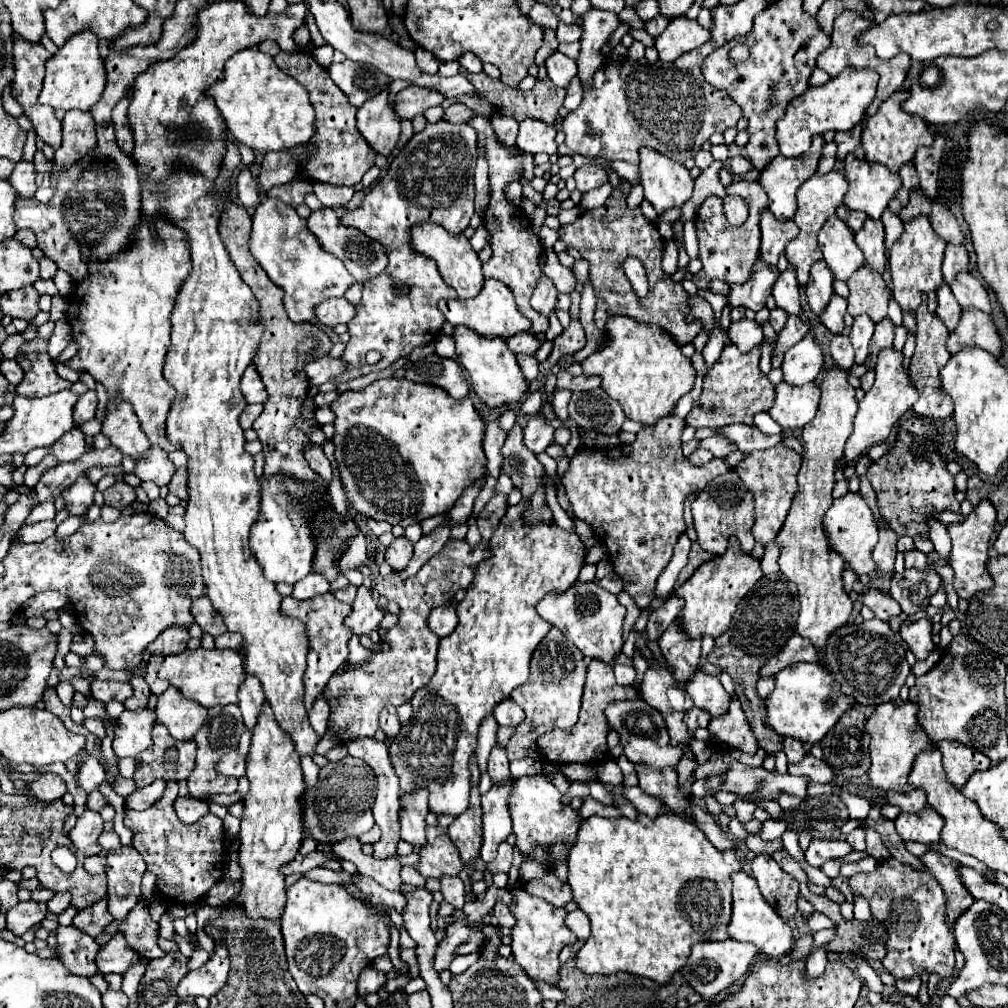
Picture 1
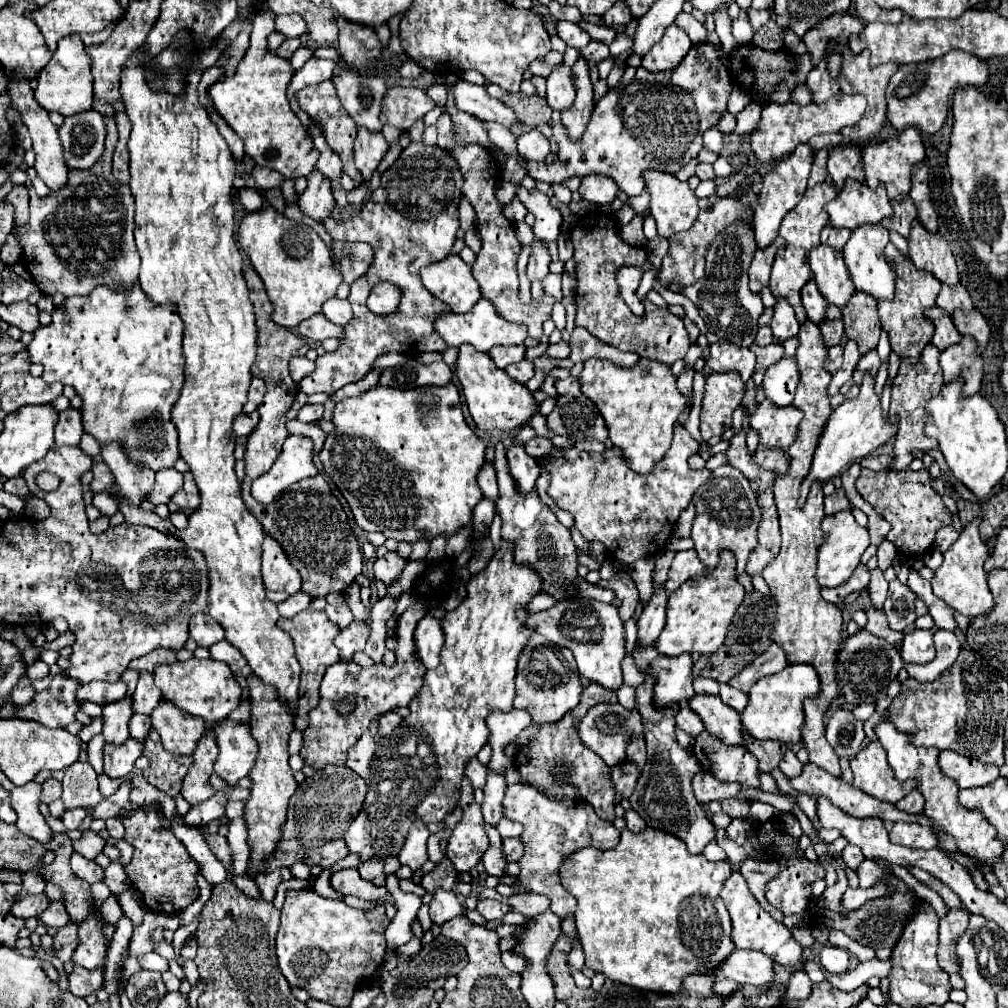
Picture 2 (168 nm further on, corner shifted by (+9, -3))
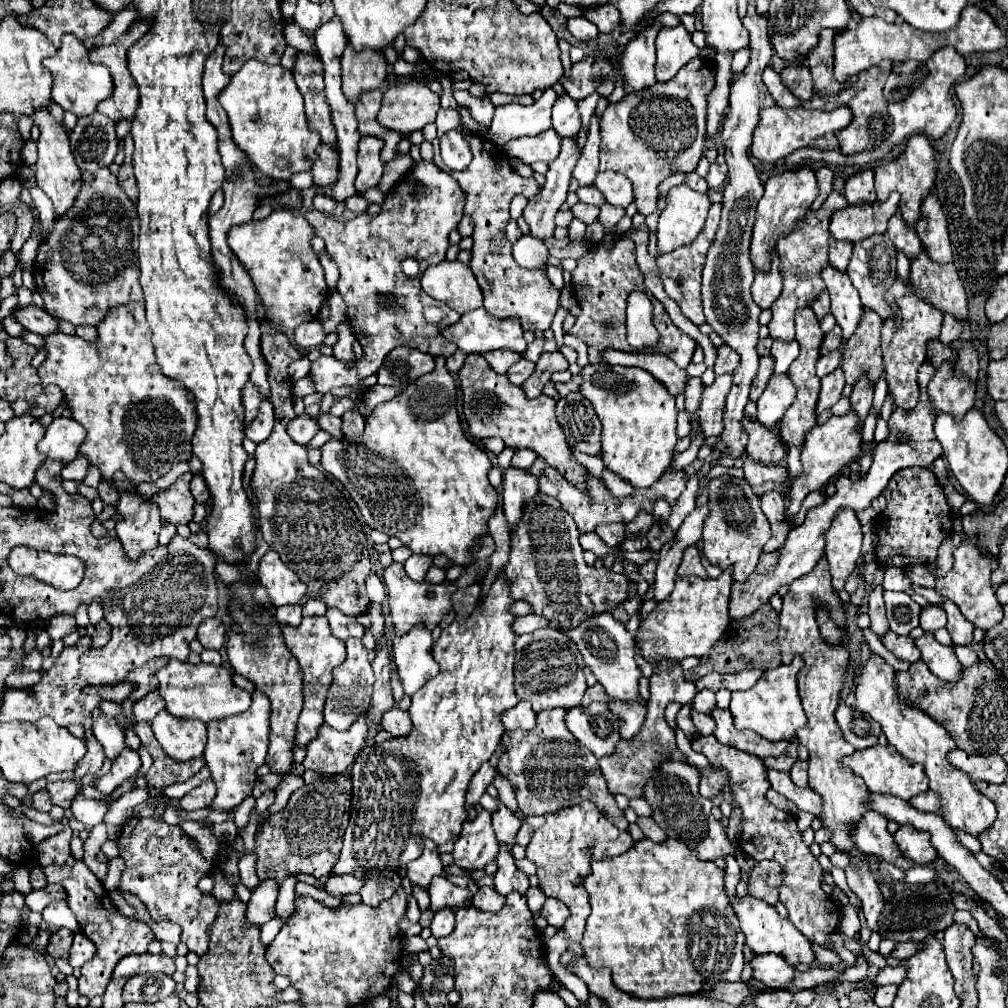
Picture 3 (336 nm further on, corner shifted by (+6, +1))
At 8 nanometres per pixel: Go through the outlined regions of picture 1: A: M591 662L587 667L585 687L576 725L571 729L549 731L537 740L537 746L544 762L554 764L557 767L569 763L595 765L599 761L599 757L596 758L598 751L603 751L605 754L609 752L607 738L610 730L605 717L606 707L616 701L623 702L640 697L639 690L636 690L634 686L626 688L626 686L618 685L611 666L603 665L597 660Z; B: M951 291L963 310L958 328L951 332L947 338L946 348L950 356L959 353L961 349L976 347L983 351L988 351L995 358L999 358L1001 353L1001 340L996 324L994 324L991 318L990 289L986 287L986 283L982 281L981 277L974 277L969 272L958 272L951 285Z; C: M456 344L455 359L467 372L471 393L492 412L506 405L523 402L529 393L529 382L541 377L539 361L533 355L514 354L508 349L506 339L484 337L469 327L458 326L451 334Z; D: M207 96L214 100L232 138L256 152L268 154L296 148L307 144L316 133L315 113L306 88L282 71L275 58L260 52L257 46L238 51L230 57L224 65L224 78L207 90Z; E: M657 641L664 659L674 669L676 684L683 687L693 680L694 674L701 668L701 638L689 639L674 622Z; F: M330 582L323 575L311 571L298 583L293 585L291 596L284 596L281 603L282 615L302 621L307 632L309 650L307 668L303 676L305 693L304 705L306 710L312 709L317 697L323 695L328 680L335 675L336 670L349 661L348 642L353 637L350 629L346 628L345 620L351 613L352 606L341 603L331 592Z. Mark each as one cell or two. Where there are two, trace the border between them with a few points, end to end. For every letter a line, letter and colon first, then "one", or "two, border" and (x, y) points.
A: one
B: two, border (963, 309), (969, 307), (978, 308), (990, 315)
C: two, border (516, 354), (515, 359), (518, 367), (522, 375), (529, 381)
D: one
E: one
F: two, border (330, 592), (317, 594), (306, 600), (298, 600), (291, 596)

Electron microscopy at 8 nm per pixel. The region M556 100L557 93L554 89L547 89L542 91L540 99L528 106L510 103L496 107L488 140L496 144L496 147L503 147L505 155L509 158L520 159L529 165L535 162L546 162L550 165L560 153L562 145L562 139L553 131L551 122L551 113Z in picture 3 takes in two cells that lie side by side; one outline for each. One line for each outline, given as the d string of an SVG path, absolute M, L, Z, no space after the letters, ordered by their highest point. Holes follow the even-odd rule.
M554 89L542 91L540 99L532 104L524 106L521 103L514 103L496 107L491 126L489 128L488 140L496 144L496 147L503 147L510 140L520 138L520 136L539 136L541 132L552 128L551 113L557 100L557 93Z
M552 128L539 136L520 136L503 146L507 157L517 158L525 164L546 162L550 165L560 153L562 139Z

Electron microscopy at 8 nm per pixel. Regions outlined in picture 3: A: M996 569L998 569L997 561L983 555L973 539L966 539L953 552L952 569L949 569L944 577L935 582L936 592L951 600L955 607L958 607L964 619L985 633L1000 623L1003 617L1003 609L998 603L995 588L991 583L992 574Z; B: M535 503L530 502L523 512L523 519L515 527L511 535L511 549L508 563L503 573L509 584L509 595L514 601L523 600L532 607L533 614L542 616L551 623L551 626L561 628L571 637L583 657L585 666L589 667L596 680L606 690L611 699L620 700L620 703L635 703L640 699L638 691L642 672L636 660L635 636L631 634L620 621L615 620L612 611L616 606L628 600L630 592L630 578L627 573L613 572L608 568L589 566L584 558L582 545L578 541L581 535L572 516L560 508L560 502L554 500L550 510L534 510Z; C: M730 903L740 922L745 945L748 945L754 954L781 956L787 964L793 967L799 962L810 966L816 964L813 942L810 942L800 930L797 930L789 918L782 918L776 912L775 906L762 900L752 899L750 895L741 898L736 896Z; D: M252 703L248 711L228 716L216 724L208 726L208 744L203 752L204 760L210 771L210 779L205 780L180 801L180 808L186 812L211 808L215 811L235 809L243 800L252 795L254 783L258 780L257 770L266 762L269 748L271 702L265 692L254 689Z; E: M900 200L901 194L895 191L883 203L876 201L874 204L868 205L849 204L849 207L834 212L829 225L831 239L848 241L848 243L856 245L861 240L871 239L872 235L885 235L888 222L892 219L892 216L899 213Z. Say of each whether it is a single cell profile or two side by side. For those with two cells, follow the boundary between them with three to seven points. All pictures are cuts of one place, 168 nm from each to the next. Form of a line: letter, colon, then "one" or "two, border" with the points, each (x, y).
A: one
B: two, border (610, 613), (604, 611), (601, 614), (590, 615), (578, 626), (564, 630)
C: one
D: two, border (210, 778), (216, 786), (216, 793), (210, 807)
E: one

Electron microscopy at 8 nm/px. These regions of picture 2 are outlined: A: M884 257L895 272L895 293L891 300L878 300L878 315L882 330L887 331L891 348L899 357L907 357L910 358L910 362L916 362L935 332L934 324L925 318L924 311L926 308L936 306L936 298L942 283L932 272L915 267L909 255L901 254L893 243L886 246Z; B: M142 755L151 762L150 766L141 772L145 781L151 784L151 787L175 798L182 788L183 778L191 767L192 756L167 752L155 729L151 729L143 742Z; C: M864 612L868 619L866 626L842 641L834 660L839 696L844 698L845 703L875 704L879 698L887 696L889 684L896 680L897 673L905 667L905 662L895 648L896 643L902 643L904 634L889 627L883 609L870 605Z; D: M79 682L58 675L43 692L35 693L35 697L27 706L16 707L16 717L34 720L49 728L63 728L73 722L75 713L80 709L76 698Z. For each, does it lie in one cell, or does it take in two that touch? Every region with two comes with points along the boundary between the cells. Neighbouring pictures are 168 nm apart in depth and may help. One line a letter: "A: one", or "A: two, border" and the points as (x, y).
A: one
B: one
C: two, border (864, 628), (879, 637), (894, 645)
D: one

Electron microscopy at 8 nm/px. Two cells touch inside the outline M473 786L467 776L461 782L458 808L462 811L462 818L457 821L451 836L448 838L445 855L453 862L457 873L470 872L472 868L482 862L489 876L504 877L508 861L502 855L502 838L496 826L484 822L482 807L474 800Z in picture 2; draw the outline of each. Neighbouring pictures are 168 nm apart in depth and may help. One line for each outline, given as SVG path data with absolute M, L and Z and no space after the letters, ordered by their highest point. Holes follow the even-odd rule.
M467 776L461 782L458 808L462 811L462 818L457 821L451 836L448 838L445 855L453 862L457 873L470 872L481 861L483 853L489 847L489 839L484 829L482 807L474 800L473 786Z
M484 822L486 836L489 839L489 847L483 853L480 862L482 862L489 876L504 877L508 861L505 861L505 857L502 855L502 838L495 827L489 822Z

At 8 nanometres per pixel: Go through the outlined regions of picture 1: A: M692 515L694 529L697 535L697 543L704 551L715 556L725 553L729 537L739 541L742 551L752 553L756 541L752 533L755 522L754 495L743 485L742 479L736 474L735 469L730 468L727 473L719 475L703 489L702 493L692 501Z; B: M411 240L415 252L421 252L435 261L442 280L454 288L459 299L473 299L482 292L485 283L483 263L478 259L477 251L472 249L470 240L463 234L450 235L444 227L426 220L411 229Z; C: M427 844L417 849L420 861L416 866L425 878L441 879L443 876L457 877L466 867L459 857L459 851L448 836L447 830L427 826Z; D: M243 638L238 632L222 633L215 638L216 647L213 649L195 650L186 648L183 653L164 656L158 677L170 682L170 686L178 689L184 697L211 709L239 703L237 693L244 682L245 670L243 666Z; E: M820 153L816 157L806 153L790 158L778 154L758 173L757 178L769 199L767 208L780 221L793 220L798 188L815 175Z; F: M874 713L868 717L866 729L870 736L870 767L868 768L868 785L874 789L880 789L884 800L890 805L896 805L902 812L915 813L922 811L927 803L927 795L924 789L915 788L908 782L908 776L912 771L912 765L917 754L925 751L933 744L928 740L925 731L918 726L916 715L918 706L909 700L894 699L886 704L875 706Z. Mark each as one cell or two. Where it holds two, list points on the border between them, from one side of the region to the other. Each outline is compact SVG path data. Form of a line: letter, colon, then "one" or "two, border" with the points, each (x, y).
A: one
B: one
C: one
D: two, border (215, 648), (232, 648), (242, 654)
E: one
F: two, border (914, 788), (908, 792), (887, 790), (883, 794)

